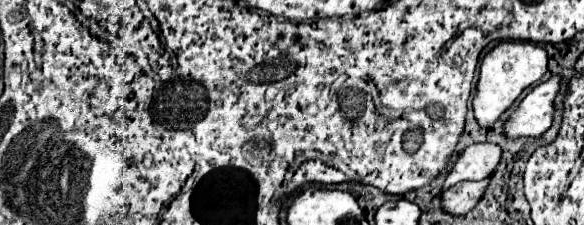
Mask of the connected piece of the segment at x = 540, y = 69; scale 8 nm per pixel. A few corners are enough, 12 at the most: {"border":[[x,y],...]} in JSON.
{"border":[[537,44],[485,54],[473,110],[491,126],[547,72]]}

